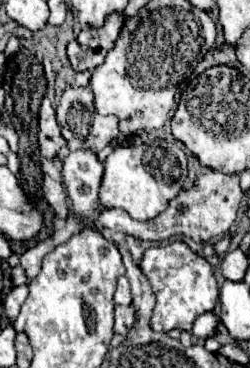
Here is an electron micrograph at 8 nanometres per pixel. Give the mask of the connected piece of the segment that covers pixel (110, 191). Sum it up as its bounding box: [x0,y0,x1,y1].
[100,140,188,220]

